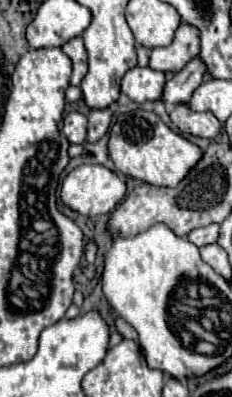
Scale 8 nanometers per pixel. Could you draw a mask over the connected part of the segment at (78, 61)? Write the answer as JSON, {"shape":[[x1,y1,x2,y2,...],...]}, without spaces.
{"shape":[[72,38,70,42,66,42,62,46,62,52,72,60,74,72,72,72,70,84,80,86,80,82,82,82,86,70,88,70,88,66,86,66,86,50,84,50,84,44,82,44,82,38]]}

